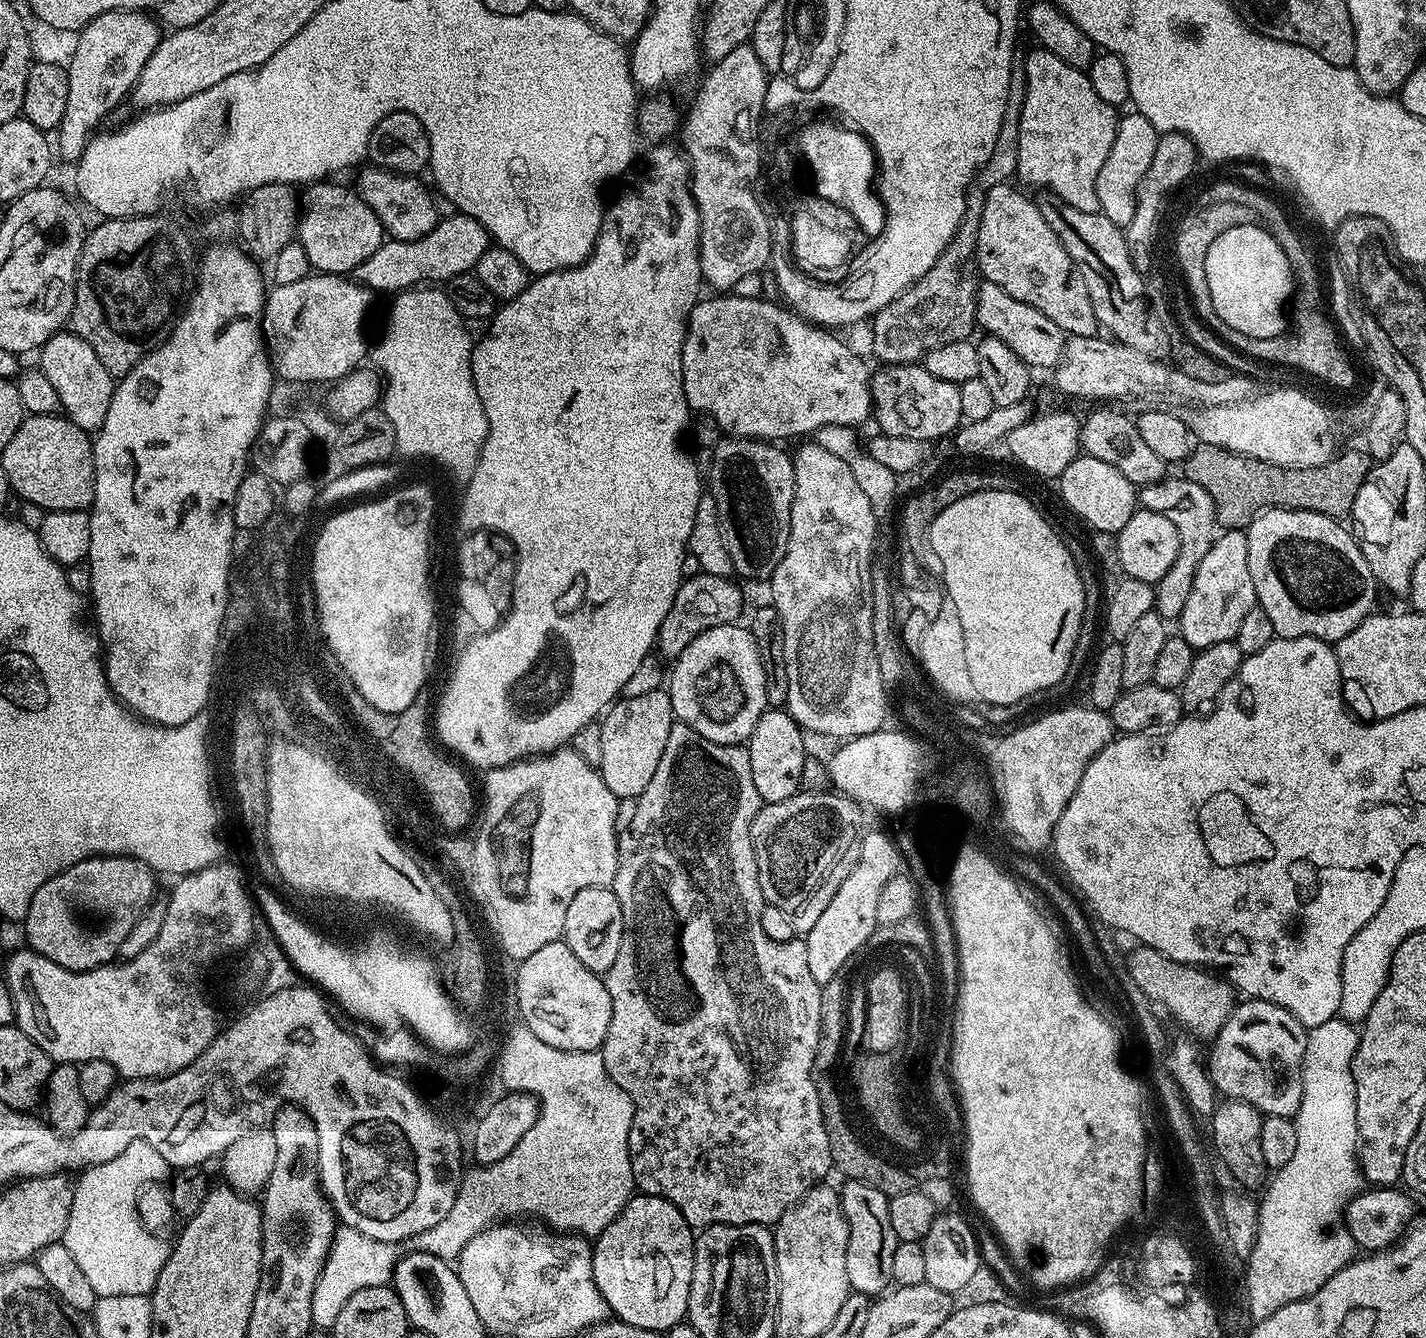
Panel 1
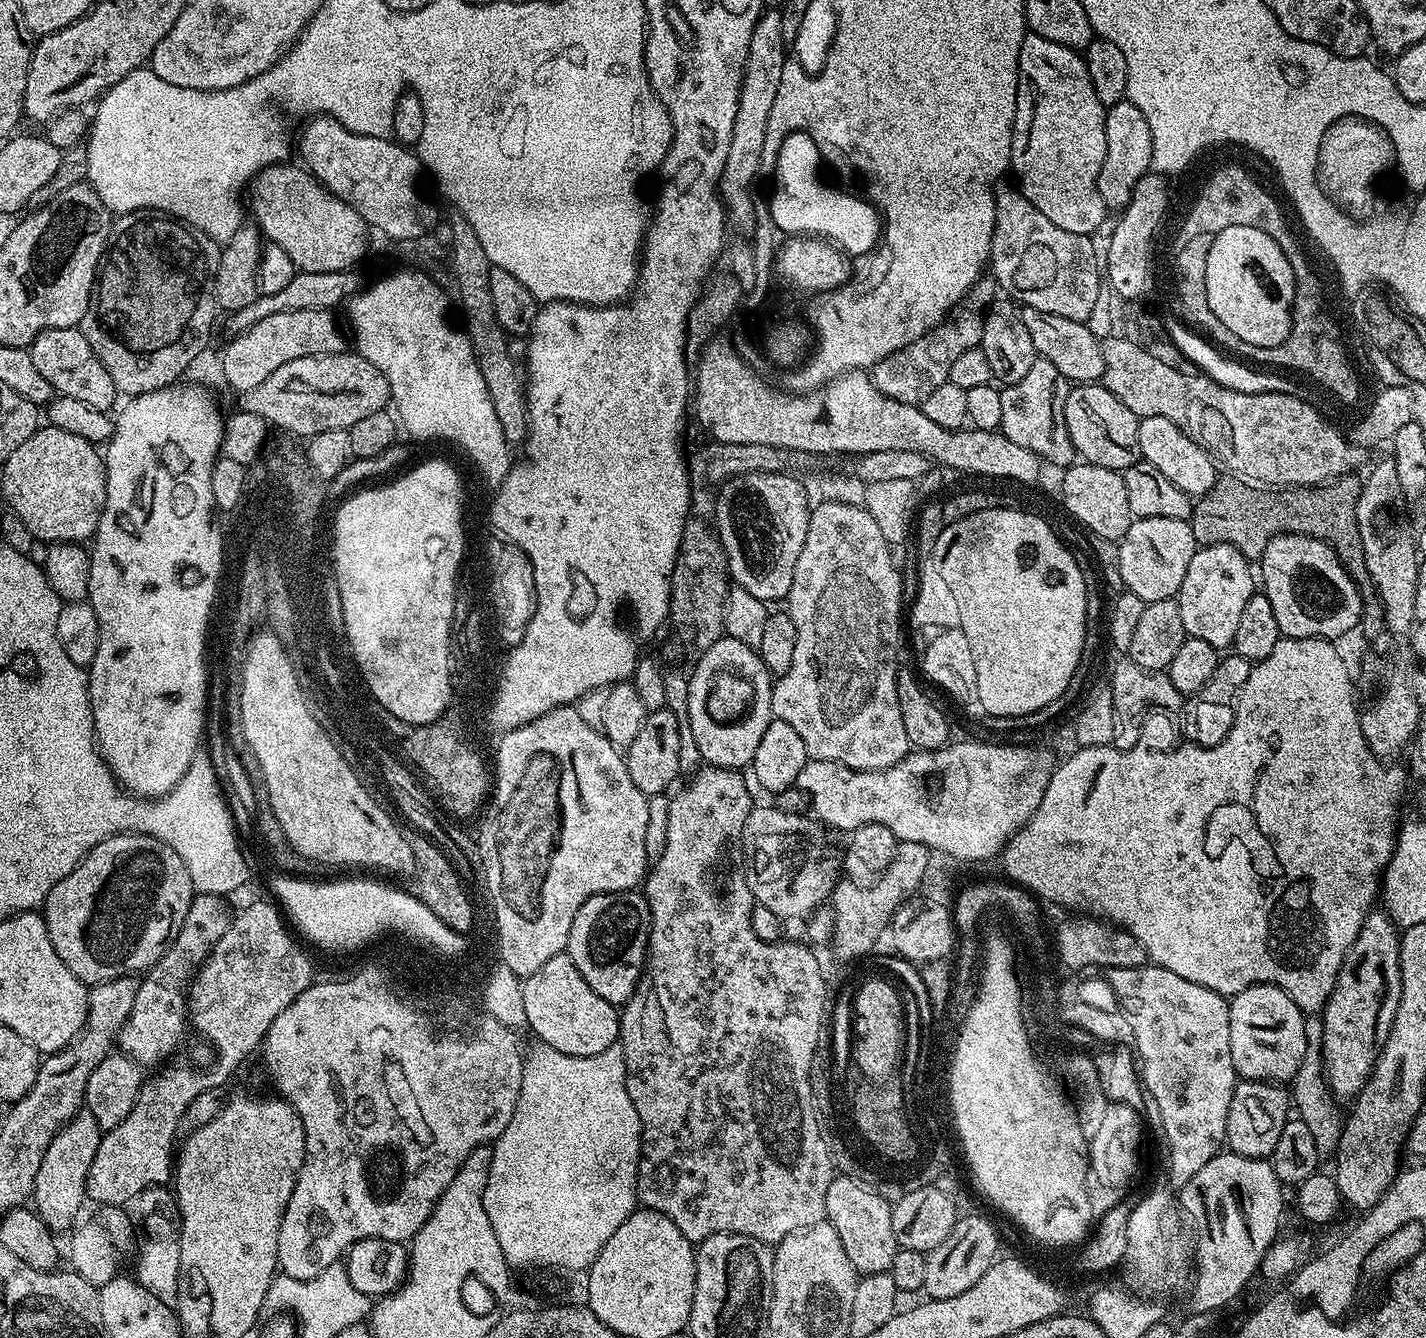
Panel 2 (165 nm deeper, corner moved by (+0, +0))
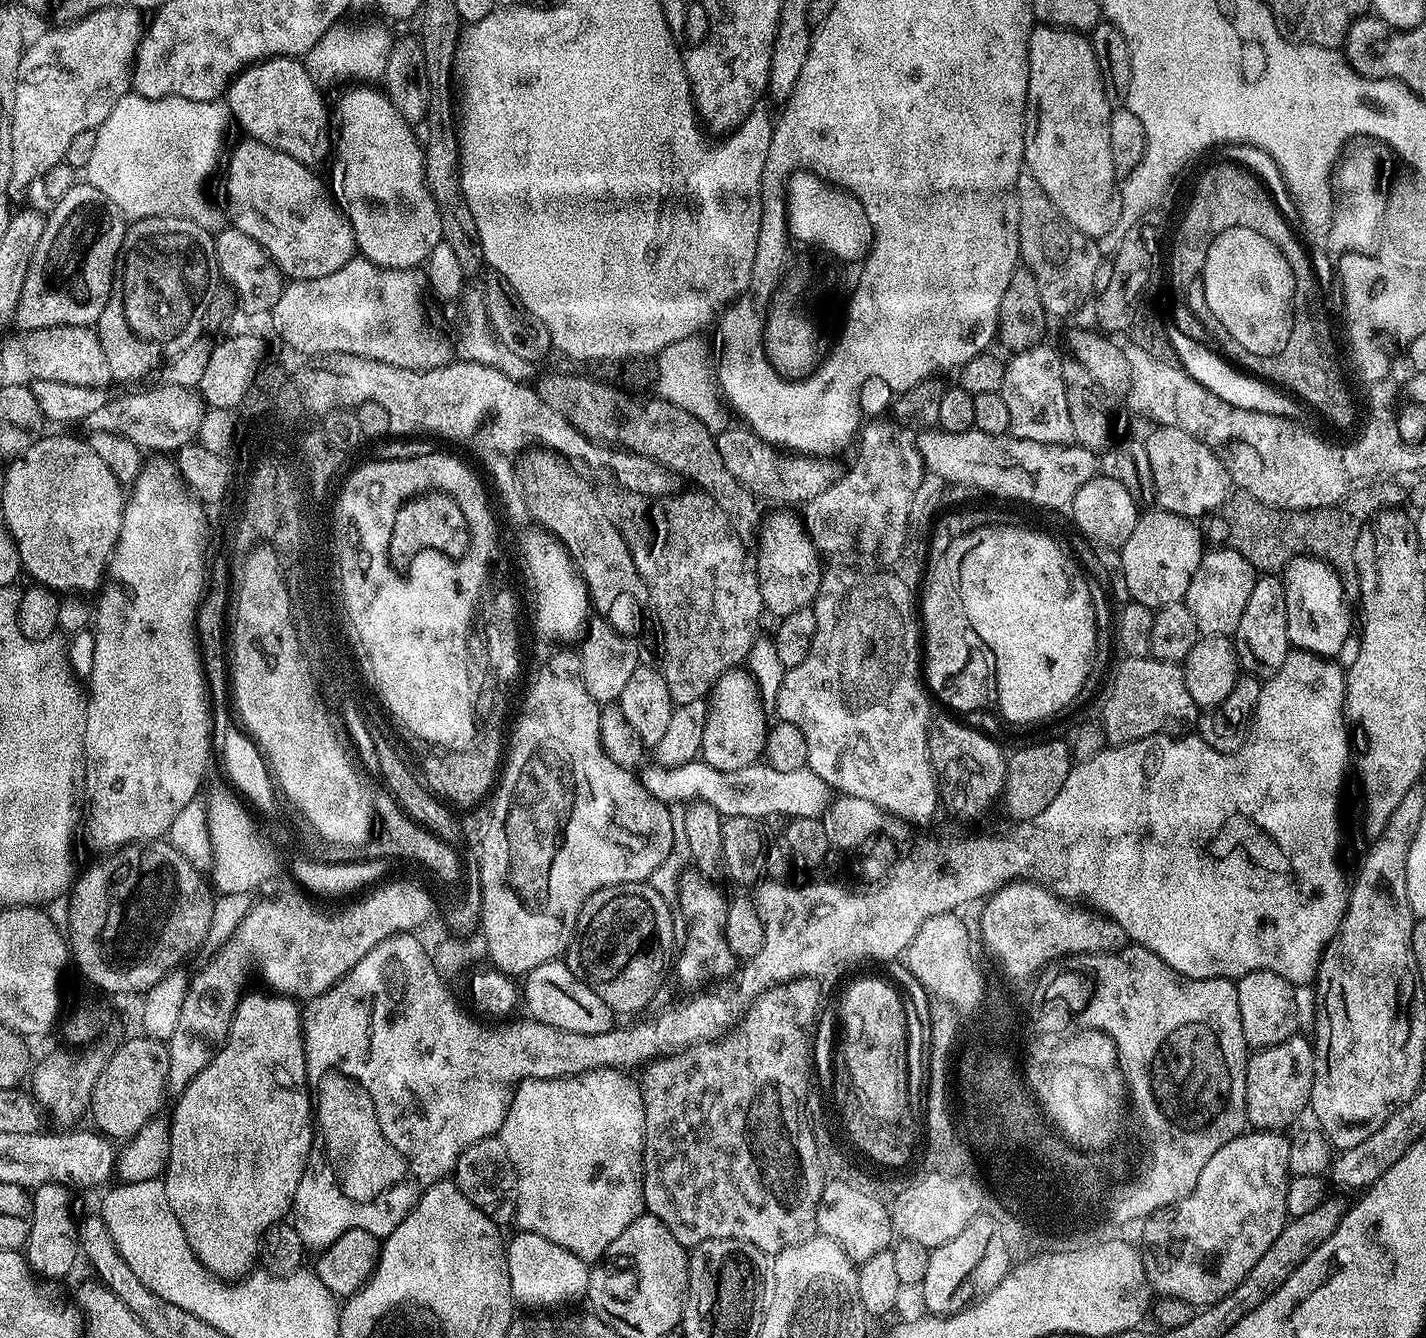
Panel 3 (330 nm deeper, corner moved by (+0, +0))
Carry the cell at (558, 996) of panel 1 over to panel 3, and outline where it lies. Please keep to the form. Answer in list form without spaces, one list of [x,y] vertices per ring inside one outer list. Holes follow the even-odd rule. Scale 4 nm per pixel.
[[[557,958],[550,962],[542,962],[542,966],[534,966],[522,980],[522,1004],[528,1007],[527,1015],[533,1020],[542,1022],[546,1026],[556,1026],[558,1030],[568,1030],[574,1034],[594,1035],[603,1032],[611,1032],[614,1027],[614,1013],[586,982],[582,982],[575,974],[568,969],[567,963],[563,959]]]

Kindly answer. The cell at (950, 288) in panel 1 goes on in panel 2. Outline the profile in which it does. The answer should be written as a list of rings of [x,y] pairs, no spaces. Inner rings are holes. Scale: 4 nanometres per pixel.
[[[984,275],[976,281],[968,296],[953,309],[952,315],[930,332],[915,339],[902,350],[877,362],[870,370],[877,390],[903,404],[919,405],[939,386],[947,383],[950,368],[963,351],[979,347],[984,329],[984,316],[998,296],[995,277]]]

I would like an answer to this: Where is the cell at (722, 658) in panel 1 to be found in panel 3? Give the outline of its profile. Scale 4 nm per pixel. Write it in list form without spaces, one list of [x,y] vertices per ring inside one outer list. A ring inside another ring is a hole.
[[[733,670],[722,674],[707,697],[708,717],[702,730],[702,746],[700,756],[704,763],[714,766],[714,770],[742,770],[746,766],[757,763],[763,757],[766,734],[770,727],[770,719],[764,711],[766,705],[760,697],[755,678],[747,670]]]

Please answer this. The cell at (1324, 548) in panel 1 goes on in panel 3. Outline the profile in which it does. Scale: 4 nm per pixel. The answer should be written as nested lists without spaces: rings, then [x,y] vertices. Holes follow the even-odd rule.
[[[1297,556],[1288,563],[1282,573],[1286,590],[1286,626],[1288,643],[1293,649],[1302,652],[1313,652],[1316,656],[1336,658],[1346,637],[1354,632],[1354,620],[1348,617],[1349,601],[1344,598],[1344,587],[1338,574],[1324,560],[1314,556]]]

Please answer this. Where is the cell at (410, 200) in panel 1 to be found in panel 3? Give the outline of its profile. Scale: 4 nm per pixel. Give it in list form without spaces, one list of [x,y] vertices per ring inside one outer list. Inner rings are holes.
[[[276,56],[272,60],[262,60],[259,64],[244,69],[228,85],[226,103],[233,121],[240,123],[243,135],[257,140],[282,154],[290,154],[294,162],[302,162],[307,168],[319,169],[324,159],[329,159],[334,148],[334,136],[328,133],[328,108],[324,105],[321,89],[310,78],[305,61],[290,56]]]

